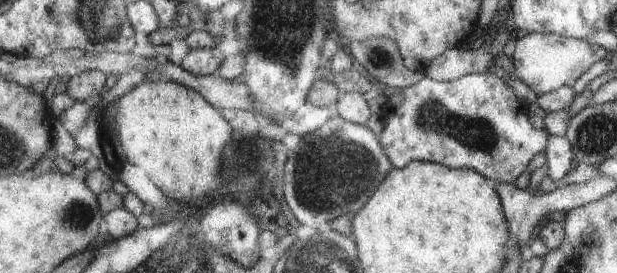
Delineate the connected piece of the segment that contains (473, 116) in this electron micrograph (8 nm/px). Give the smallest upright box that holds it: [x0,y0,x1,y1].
[379,73,549,184]

